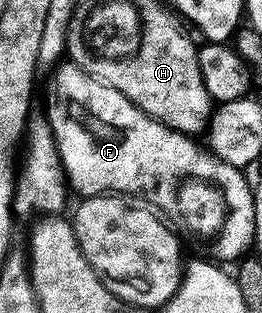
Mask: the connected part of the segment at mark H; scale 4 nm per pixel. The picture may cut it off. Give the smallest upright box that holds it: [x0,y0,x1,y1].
[76,30,212,134]

